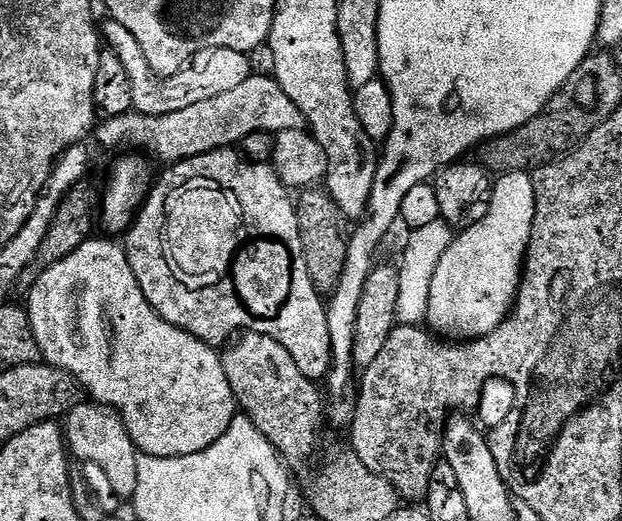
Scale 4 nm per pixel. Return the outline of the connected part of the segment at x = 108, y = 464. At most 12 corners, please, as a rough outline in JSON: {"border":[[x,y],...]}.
{"border":[[93,400],[64,419],[69,453],[136,492],[140,451],[117,410]]}

